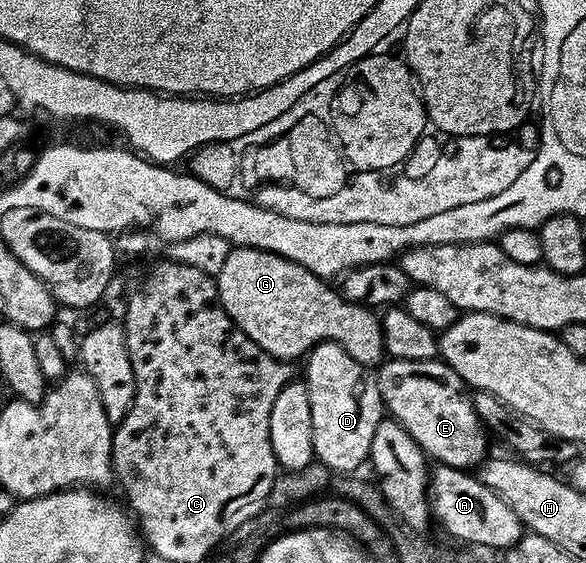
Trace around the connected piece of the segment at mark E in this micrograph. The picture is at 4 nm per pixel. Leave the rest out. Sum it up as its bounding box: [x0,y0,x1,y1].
[377,357,489,471]

